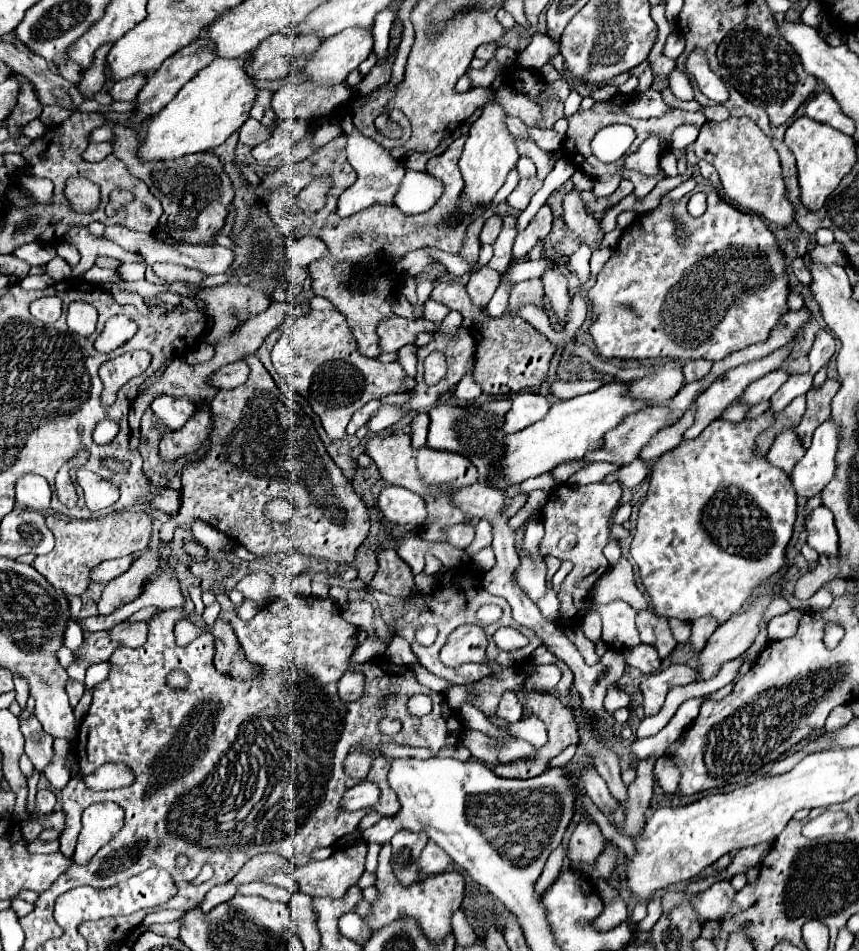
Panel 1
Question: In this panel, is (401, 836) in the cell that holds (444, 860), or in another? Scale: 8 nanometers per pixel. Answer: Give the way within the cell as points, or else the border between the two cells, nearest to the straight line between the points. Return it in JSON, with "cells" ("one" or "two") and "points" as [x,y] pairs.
{"cells":"two","points":[[422,877],[421,869],[419,866],[419,860],[420,855],[422,854],[422,851],[424,850],[424,847],[428,844],[429,840]]}

